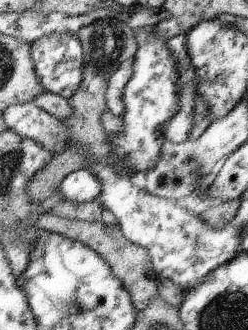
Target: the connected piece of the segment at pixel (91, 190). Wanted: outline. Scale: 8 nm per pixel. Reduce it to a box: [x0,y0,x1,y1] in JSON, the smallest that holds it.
[60,169,102,203]

